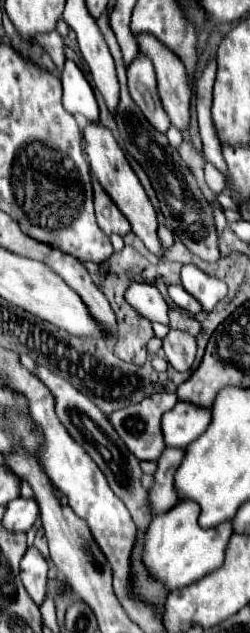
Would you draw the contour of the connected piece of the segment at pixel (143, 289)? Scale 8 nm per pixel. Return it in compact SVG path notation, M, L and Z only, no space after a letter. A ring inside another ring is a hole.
M131 281L129 287L127 287L127 291L125 291L125 299L143 317L147 317L151 321L165 323L165 325L169 323L169 319L167 319L167 303L165 303L163 295L159 293L159 289L155 285Z

